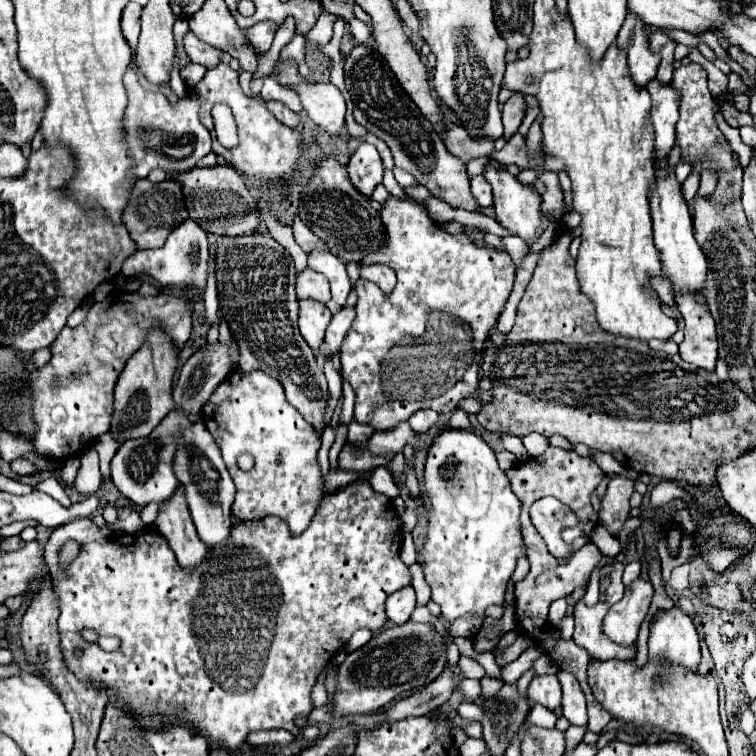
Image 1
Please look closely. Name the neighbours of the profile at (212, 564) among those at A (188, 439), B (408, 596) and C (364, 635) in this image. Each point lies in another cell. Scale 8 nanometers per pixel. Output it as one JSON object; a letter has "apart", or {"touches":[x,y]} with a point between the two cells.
{"A":{"touches":[225,540]},"B":{"touches":[389,597]},"C":{"touches":[354,632]}}

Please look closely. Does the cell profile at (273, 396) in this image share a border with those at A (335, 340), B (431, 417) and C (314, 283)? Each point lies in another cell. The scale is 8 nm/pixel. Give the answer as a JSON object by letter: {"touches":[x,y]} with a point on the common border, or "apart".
{"A":"apart","B":"apart","C":"apart"}

